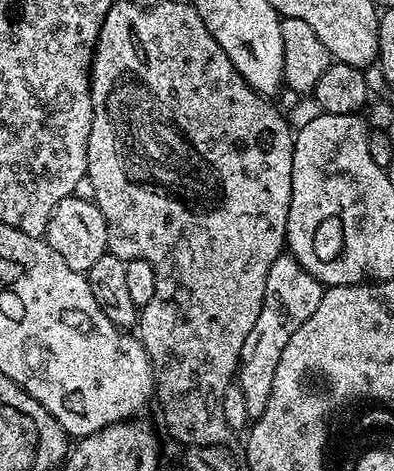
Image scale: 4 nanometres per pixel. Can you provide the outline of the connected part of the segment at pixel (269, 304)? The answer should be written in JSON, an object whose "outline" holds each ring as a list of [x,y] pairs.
{"outline":[[[284,252],[269,268],[269,276],[265,276],[265,296],[261,300],[261,313],[257,316],[257,324],[253,324],[253,332],[245,336],[245,348],[241,348],[237,385],[245,394],[248,416],[251,420],[260,418],[265,412],[265,404],[269,404],[269,396],[273,392],[273,376],[277,372],[277,360],[281,360],[281,352],[285,352],[285,344],[293,337],[293,332],[317,312],[317,304],[321,304],[324,285],[318,282],[290,253]]]}

